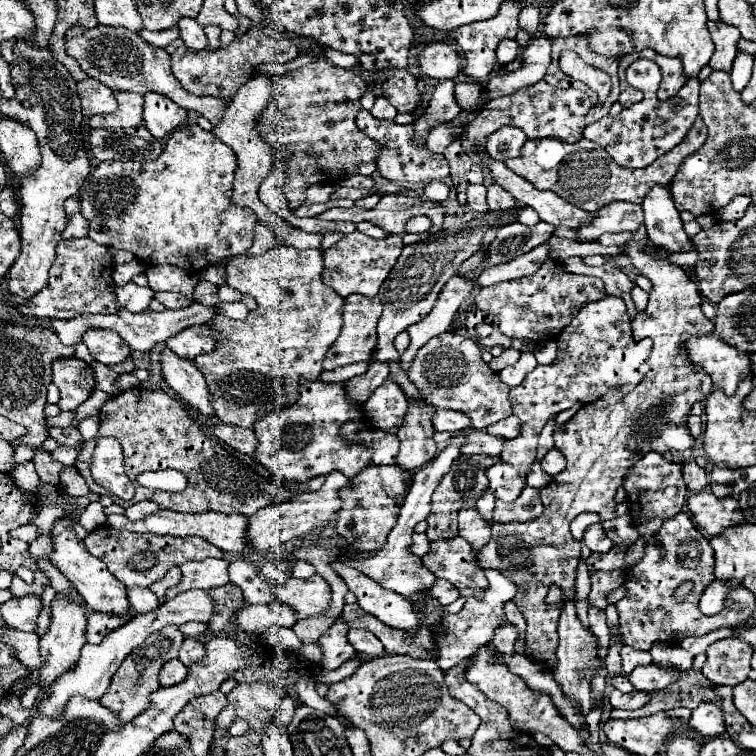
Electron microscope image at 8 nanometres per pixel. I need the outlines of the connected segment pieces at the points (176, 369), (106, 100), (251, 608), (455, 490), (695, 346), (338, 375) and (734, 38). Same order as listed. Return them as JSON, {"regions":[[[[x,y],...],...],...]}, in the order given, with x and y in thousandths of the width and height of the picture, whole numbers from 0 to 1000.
{"regions":[[[[217,460],[214,489],[217,489],[220,508],[249,537],[262,542],[267,550],[283,550],[280,534],[278,534],[278,516],[272,511],[272,503],[267,500],[267,492],[257,484],[254,476],[235,474],[233,468],[225,468],[225,463]]],[[[114,103],[114,106],[103,108],[103,127],[108,132],[108,151],[111,153],[143,151],[143,148],[153,146],[148,119],[124,103]]],[[[376,796],[362,799],[328,799],[312,812],[312,825],[320,836],[349,839],[357,828],[378,828],[386,831],[392,825],[392,812]]],[[[608,601],[601,608],[601,616],[595,619],[593,627],[585,630],[585,635],[577,643],[577,651],[571,656],[571,677],[563,685],[563,690],[566,690],[563,709],[569,714],[574,714],[574,712],[601,712],[603,709],[603,683],[606,683],[606,675],[614,667],[630,667],[630,661],[638,653],[638,648],[646,646],[646,632],[643,632],[640,624],[648,616],[653,616],[659,608],[661,606],[651,606],[651,603],[616,603],[616,601]]],[[[944,439],[910,447],[905,452],[905,463],[913,481],[923,489],[931,489],[942,500],[944,511],[960,521],[971,521],[974,508],[981,500],[995,497],[992,471],[971,463],[971,458],[955,452],[955,447]]],[[[481,479],[481,481],[463,481],[463,484],[455,484],[455,487],[439,489],[439,492],[426,492],[423,500],[431,508],[452,508],[452,505],[460,505],[463,500],[479,495],[484,487],[487,487],[487,479]]],[[[937,29],[937,40],[939,40],[939,48],[942,48],[942,56],[947,58],[947,69],[939,79],[939,90],[942,93],[958,93],[958,95],[966,95],[968,90],[968,82],[974,77],[974,58],[976,58],[976,37],[966,34],[966,32],[944,32],[944,29]]]]}

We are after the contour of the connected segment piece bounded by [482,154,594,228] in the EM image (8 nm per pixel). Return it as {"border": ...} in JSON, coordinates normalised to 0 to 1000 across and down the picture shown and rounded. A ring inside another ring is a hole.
{"border":[[[638,204],[638,217],[643,217],[643,222],[651,230],[651,238],[656,243],[661,243],[667,251],[672,251],[685,270],[701,272],[712,280],[714,291],[733,296],[733,299],[749,299],[749,302],[765,302],[770,296],[783,294],[786,283],[775,280],[765,272],[757,272],[754,267],[749,267],[746,262],[741,262],[738,257],[722,251],[706,251],[706,246],[698,246],[698,241],[693,235],[685,235],[685,230],[680,230],[675,222],[669,222],[667,214],[651,212],[648,206]]]}

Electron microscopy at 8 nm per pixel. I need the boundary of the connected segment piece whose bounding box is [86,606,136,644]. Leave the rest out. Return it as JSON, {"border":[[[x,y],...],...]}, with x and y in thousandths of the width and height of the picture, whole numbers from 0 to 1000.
{"border":[[[172,802],[169,812],[135,812],[135,810],[122,810],[116,815],[116,828],[114,828],[114,847],[122,852],[132,852],[138,841],[153,831],[159,831],[164,823],[169,823],[177,815],[177,804]]]}

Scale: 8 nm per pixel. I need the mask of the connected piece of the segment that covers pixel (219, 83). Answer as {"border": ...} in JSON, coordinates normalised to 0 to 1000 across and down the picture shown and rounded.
{"border":[[[331,37],[325,40],[320,48],[315,48],[312,53],[307,53],[304,61],[299,63],[288,63],[286,69],[275,69],[275,66],[249,66],[246,61],[235,61],[228,71],[228,98],[233,101],[233,106],[254,124],[259,127],[296,127],[296,132],[304,132],[312,119],[325,111],[331,103],[336,103],[336,87],[347,85],[347,82],[384,82],[394,74],[394,61],[389,53],[384,50],[373,50],[373,53],[362,53],[357,48],[352,48],[347,40],[341,37]]]}

